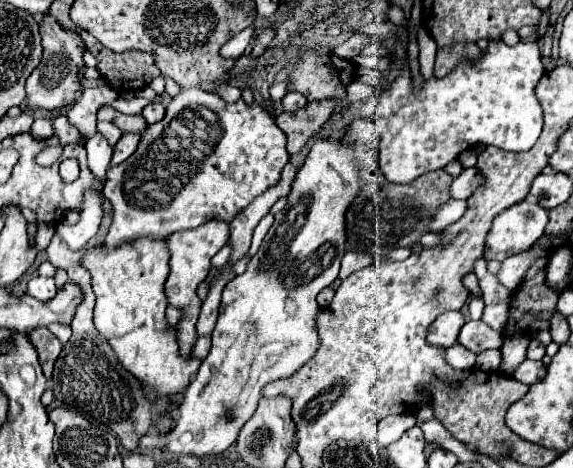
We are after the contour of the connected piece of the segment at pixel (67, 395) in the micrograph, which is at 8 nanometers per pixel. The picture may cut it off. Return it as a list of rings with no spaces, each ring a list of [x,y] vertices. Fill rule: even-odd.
[[[54,232],[49,246],[46,248],[48,260],[56,268],[64,268],[68,272],[68,282],[76,284],[84,298],[76,308],[76,314],[72,318],[72,338],[64,344],[56,366],[52,374],[52,392],[56,400],[68,404],[70,408],[78,410],[84,414],[88,420],[98,420],[104,426],[108,426],[122,442],[126,450],[136,450],[138,442],[144,434],[148,434],[150,424],[152,424],[152,404],[146,400],[146,392],[142,390],[142,382],[132,376],[116,358],[114,350],[110,344],[98,334],[92,322],[92,312],[94,312],[94,302],[96,296],[90,288],[90,274],[78,264],[78,260],[88,252],[72,252],[64,240]]]

